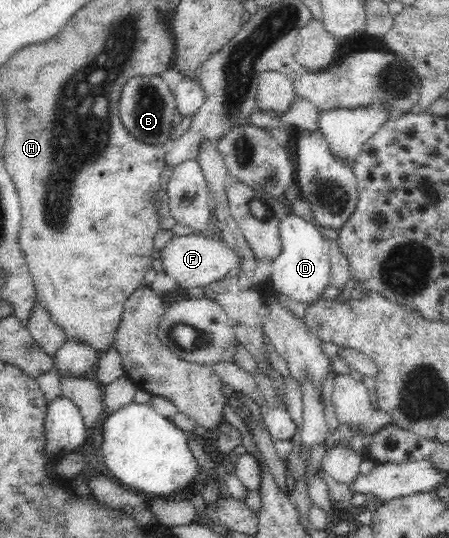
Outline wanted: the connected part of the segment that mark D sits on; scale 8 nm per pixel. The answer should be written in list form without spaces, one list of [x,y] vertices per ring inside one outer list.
[[[288,212],[279,220],[280,254],[272,261],[271,284],[277,294],[285,294],[295,302],[311,305],[329,284],[329,249],[319,233],[319,228],[305,221],[301,216]]]

